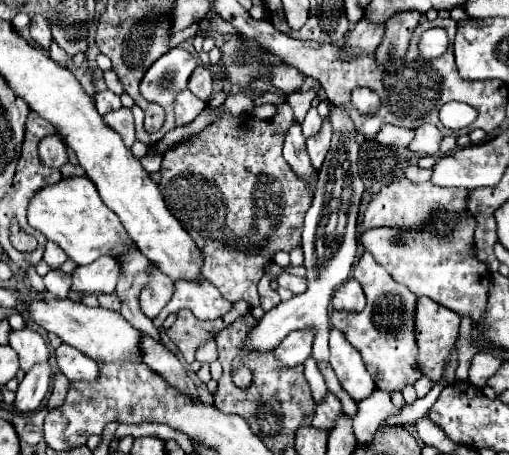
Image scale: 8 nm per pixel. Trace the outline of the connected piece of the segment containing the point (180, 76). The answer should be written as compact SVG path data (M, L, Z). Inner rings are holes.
M176 47L176 49L170 49L164 57L160 57L160 61L156 61L156 65L152 65L152 69L148 69L148 73L144 75L144 79L142 79L142 83L140 83L140 93L142 93L142 97L144 97L146 101L152 101L152 103L162 105L164 111L166 111L164 127L162 127L160 131L156 131L156 133L150 135L150 133L144 131L144 125L142 125L144 113L142 113L140 107L136 107L136 105L132 107L134 125L136 125L136 139L142 141L146 147L156 145L168 131L172 131L172 129L176 127L176 125L174 125L174 99L176 99L176 93L184 91L184 87L188 85L188 77L192 75L192 71L194 71L196 67L198 67L198 59L196 59L192 53L184 51L182 47Z

